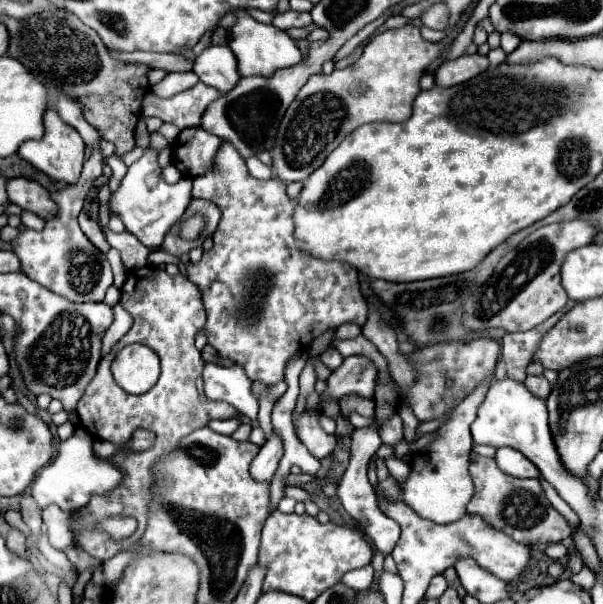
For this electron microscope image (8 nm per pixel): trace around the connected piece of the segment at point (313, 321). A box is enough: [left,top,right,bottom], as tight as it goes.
[186,142,366,386]

